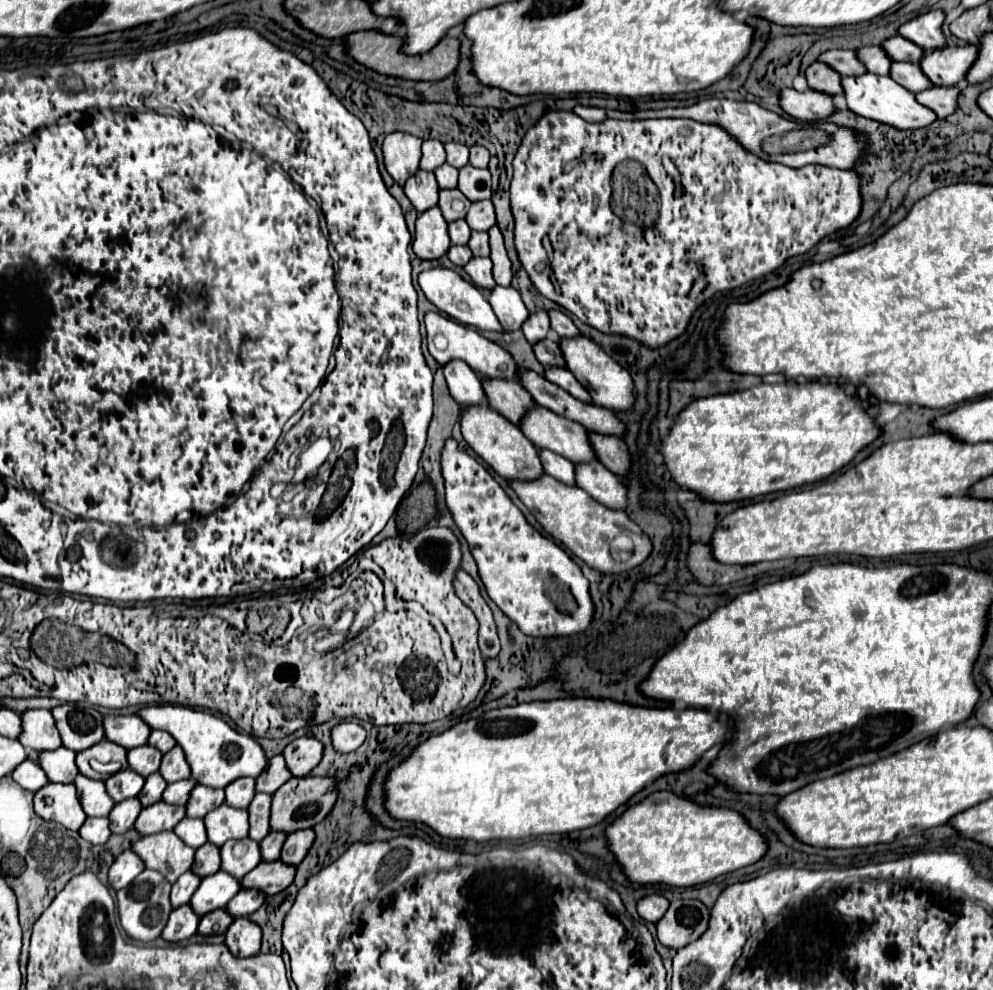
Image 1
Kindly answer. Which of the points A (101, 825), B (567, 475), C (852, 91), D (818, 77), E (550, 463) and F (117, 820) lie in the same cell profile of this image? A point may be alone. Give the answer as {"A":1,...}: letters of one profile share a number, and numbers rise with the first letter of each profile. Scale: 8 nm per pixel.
{"A":1,"B":2,"C":3,"D":4,"E":2,"F":5}

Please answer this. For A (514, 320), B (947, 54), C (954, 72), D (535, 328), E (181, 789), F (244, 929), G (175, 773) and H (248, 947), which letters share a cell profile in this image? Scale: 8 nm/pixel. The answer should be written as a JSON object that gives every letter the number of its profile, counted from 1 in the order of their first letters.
{"A":1,"B":2,"C":2,"D":3,"E":4,"F":5,"G":6,"H":5}

